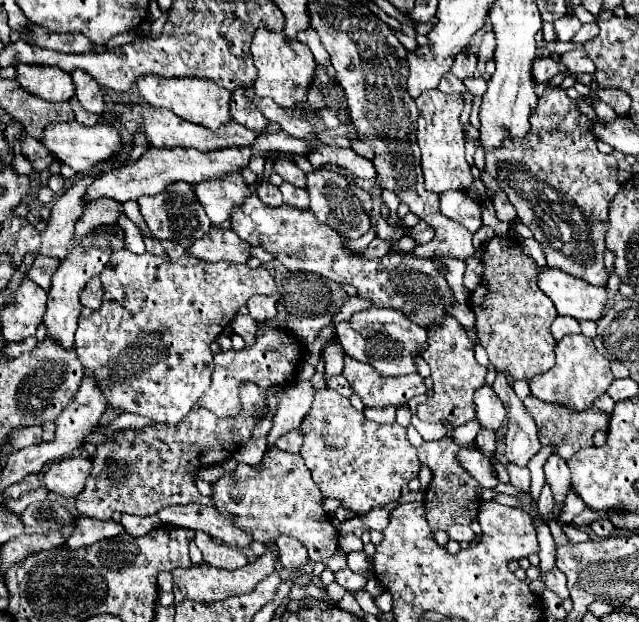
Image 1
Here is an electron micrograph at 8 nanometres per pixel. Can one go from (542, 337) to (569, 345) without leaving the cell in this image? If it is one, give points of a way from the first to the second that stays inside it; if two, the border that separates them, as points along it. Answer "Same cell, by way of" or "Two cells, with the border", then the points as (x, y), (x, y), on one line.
Two cells, with the border (528, 381), (530, 381), (534, 376), (536, 376), (536, 374), (547, 372), (555, 364), (555, 345), (557, 341)

